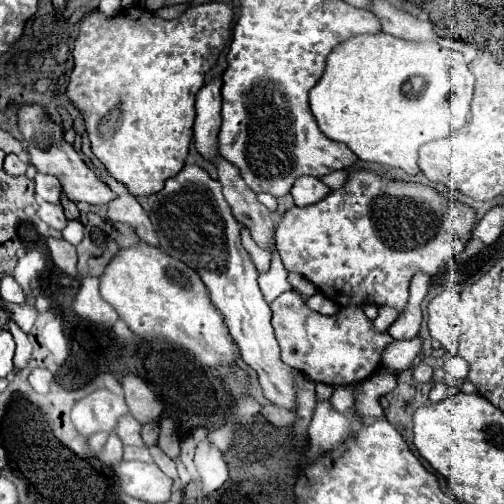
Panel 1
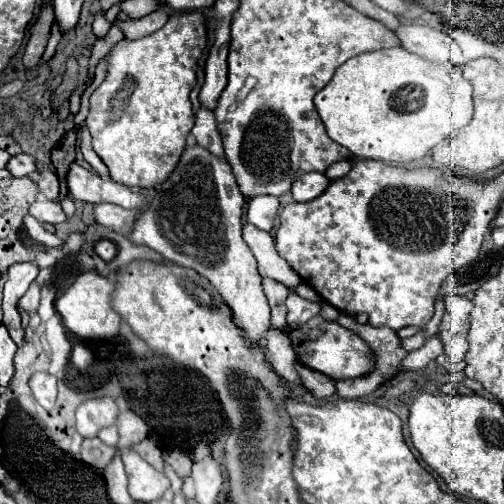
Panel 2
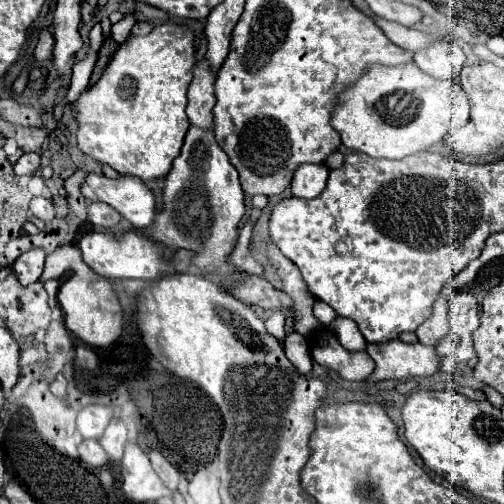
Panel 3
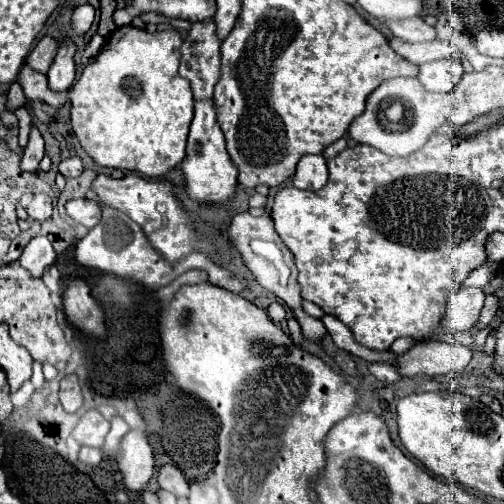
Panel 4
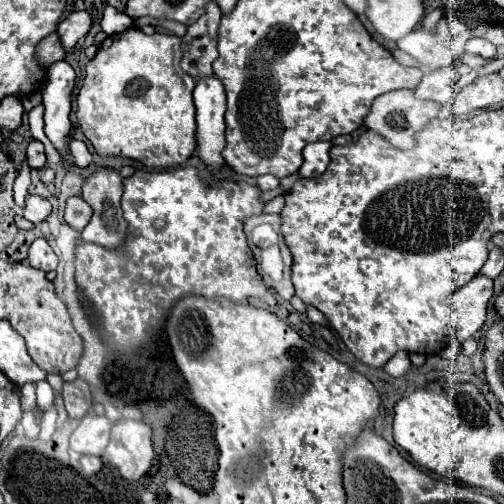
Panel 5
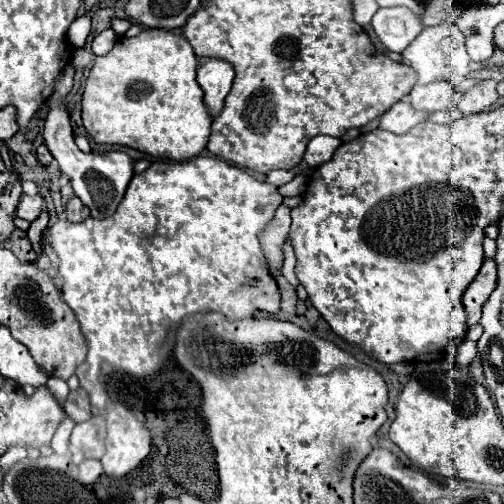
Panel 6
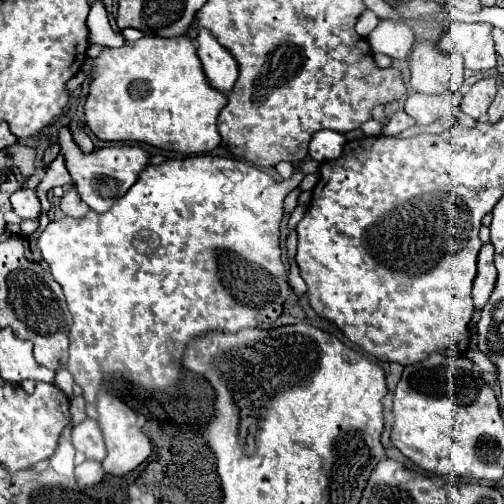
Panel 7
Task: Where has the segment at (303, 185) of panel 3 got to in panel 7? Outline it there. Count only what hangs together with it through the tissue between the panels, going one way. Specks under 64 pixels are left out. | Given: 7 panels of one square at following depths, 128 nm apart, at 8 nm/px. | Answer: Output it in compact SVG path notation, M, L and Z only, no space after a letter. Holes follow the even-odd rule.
M320 130L316 136L312 136L310 142L310 156L316 162L326 162L326 160L336 160L342 154L346 138L338 132L332 130Z

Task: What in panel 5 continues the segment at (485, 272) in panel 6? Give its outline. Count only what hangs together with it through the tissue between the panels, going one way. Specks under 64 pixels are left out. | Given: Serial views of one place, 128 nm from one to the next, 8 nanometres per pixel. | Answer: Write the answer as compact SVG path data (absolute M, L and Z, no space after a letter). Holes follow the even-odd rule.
M474 276L472 282L462 286L450 296L450 304L458 316L454 338L468 340L486 322L490 298L494 296L494 282L486 276Z

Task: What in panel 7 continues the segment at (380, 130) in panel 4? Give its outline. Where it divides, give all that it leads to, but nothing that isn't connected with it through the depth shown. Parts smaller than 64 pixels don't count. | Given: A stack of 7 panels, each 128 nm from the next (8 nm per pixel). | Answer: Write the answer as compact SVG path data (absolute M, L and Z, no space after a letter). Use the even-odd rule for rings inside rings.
M398 110L398 112L394 112L394 114L390 116L390 120L388 120L388 124L382 128L382 132L384 132L386 136L390 136L390 134L398 136L400 132L404 132L406 128L410 128L410 126L414 126L414 124L416 124L416 120L412 120L412 116L408 116L406 112Z

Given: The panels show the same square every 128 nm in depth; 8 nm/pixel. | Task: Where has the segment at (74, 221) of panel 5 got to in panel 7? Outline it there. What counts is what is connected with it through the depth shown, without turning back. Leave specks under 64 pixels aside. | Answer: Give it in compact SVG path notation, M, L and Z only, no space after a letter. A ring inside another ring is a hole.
M72 188L72 190L68 190L64 196L62 196L62 200L60 200L60 208L62 208L62 212L66 214L66 216L72 216L72 218L84 218L86 214L88 214L88 206L80 200L80 196L78 196L78 192Z

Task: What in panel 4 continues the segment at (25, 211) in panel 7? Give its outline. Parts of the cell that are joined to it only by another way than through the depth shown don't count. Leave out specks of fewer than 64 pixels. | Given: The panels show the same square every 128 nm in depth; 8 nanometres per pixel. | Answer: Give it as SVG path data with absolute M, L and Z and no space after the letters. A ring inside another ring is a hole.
M36 194L26 210L34 220L48 220L52 216L52 200L46 194Z

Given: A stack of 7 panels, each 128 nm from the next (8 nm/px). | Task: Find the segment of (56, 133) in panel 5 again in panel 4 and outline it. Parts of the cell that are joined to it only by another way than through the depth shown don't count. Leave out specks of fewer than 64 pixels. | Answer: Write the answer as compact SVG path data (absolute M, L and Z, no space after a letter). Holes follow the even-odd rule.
M64 36L62 44L58 46L58 54L54 58L54 64L48 70L48 82L50 82L52 90L66 92L70 88L70 84L74 82L74 74L76 74L74 54L76 54L76 46L74 46L72 38Z

